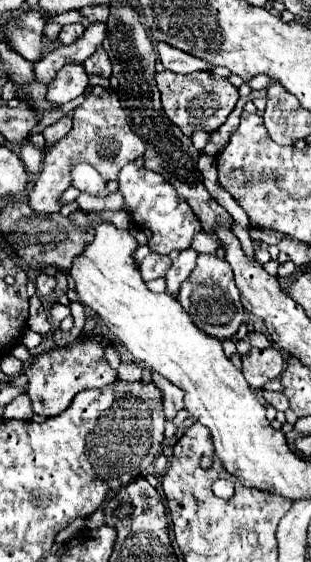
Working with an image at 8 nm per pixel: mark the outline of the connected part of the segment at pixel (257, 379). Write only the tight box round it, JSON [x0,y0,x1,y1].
[241,348,285,390]

